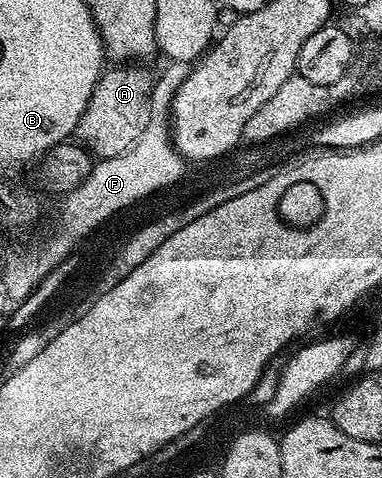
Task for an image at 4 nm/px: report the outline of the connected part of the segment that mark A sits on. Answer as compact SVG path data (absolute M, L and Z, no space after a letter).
M133 64L112 68L100 75L75 131L76 139L98 159L115 157L132 148L149 116L152 75Z

